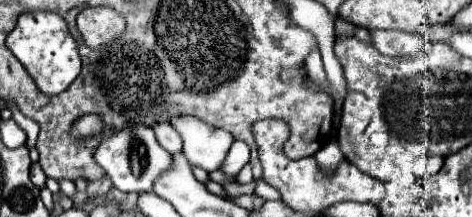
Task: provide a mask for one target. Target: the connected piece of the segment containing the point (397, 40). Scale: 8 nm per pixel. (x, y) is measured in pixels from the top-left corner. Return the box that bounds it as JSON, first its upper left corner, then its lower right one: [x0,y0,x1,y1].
[369,29,423,55]

